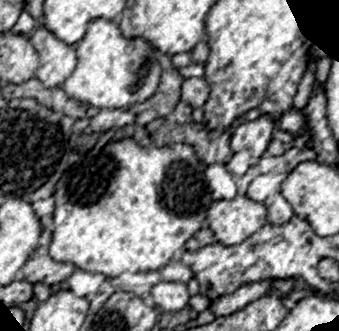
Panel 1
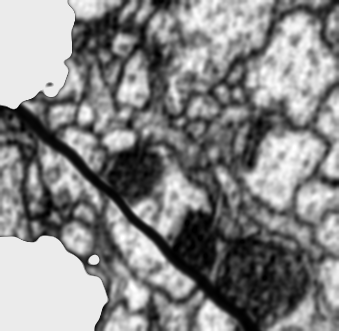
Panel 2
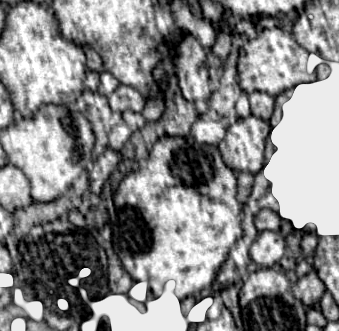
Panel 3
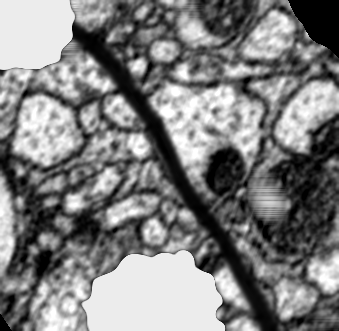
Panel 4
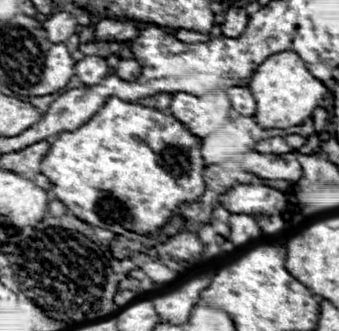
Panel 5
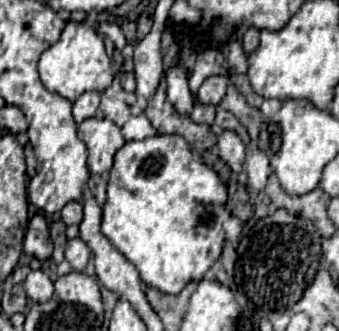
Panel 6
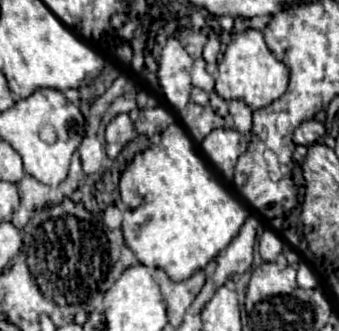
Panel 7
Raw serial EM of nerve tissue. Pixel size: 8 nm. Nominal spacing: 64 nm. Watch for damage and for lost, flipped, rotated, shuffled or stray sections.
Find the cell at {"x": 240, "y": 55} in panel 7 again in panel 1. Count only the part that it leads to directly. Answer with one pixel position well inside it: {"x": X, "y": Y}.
{"x": 316, "y": 192}

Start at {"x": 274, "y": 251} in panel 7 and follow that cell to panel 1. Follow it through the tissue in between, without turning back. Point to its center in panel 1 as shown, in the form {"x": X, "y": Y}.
{"x": 173, "y": 297}

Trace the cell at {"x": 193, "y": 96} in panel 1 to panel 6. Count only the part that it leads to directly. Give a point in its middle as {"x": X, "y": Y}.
{"x": 212, "y": 90}

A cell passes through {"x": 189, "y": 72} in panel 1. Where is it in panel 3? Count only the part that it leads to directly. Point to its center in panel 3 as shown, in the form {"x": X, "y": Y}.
{"x": 108, "y": 84}

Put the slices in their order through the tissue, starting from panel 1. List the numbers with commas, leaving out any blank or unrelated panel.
1, 2, 3, 4, 5, 6, 7

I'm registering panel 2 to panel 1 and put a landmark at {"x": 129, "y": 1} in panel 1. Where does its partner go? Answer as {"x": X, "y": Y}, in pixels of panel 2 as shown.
{"x": 317, "y": 106}

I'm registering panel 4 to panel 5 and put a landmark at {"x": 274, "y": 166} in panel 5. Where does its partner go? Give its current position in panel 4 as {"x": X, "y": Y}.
{"x": 90, "y": 192}

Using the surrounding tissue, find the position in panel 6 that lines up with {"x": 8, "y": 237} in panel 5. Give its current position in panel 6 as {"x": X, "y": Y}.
{"x": 246, "y": 323}

